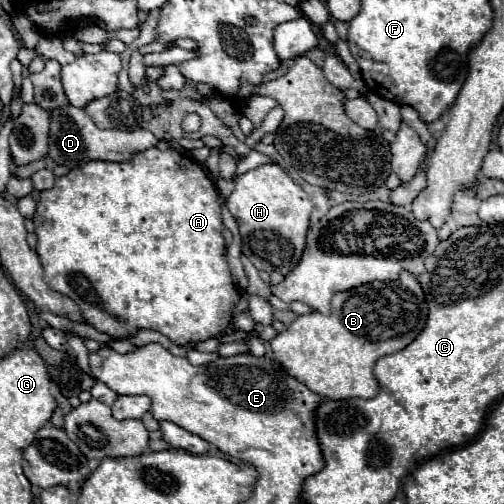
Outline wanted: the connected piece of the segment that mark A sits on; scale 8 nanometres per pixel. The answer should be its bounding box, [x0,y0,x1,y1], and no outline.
[34,147,240,345]

